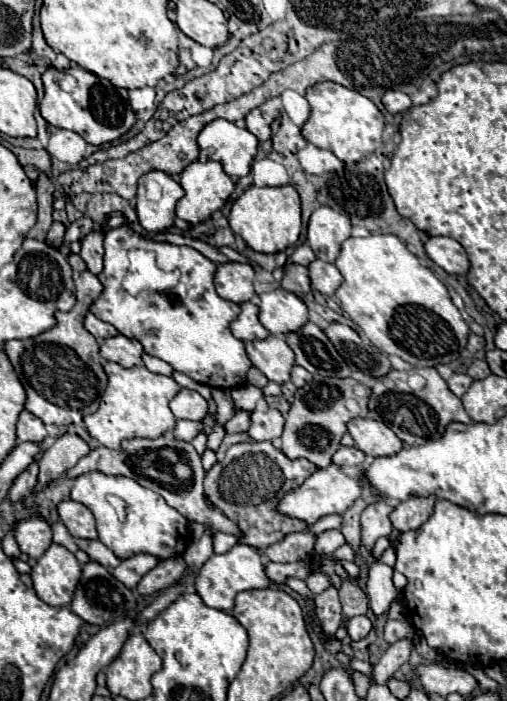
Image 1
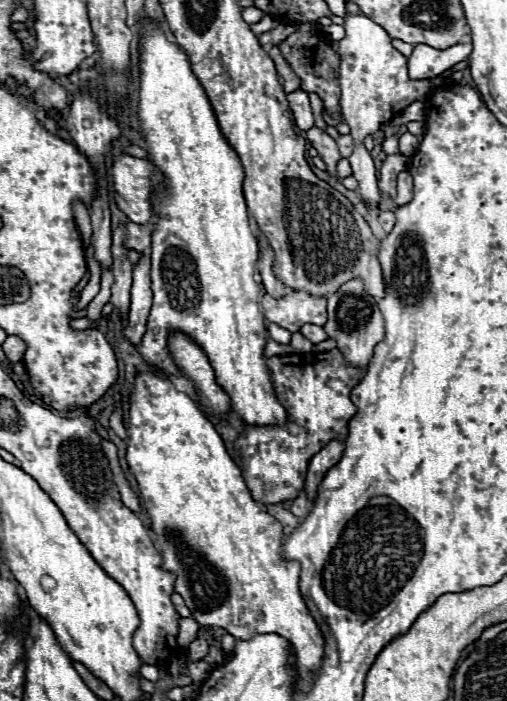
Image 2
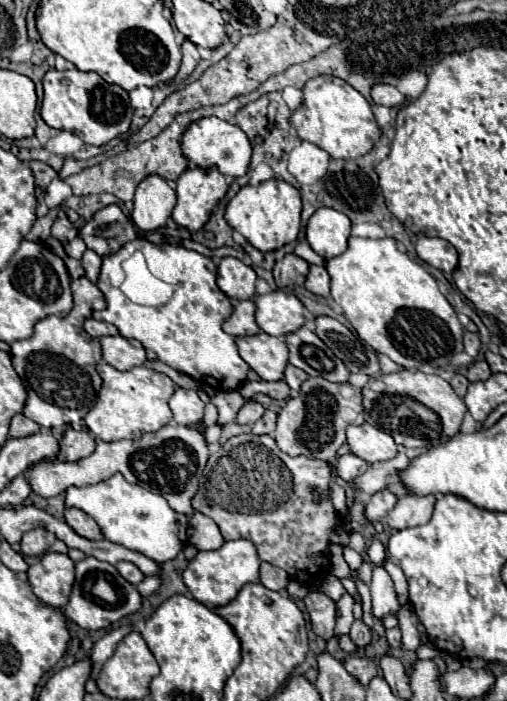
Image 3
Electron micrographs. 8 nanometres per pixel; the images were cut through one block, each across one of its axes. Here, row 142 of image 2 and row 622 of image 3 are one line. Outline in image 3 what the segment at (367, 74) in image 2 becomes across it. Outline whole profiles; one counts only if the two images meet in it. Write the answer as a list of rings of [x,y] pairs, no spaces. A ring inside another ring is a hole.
[[[354,620],[352,628],[350,628],[350,638],[352,638],[360,648],[364,648],[364,646],[370,642],[370,638],[372,638],[372,630],[370,630],[362,620]]]

